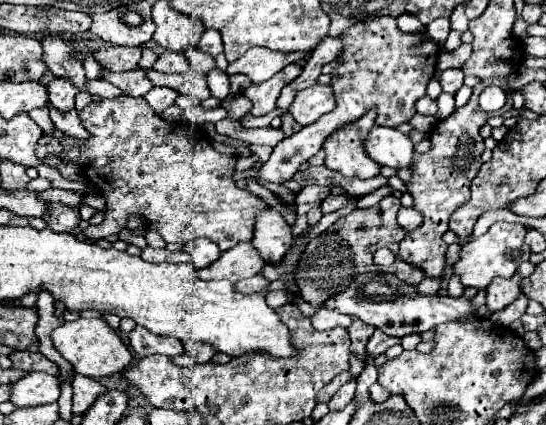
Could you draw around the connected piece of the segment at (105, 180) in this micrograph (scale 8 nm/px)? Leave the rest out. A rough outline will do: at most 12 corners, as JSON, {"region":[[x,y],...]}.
{"region":[[130,96],[82,110],[46,154],[106,198],[96,240],[140,214],[166,242],[252,240],[236,158]]}

